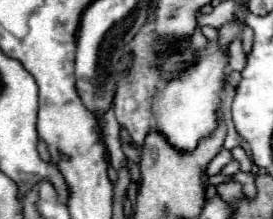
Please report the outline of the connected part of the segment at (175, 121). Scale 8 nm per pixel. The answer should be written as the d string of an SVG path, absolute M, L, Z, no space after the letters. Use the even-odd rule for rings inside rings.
M237 22L225 24L219 30L219 40L209 42L207 48L199 52L197 64L189 66L187 70L181 72L177 80L171 80L165 84L165 88L157 90L155 100L153 100L153 114L155 114L153 128L159 130L177 150L185 150L185 152L193 150L201 138L209 136L217 128L215 114L221 106L219 92L223 88L225 68L227 68L225 50L229 42L237 36L239 36L239 24Z

